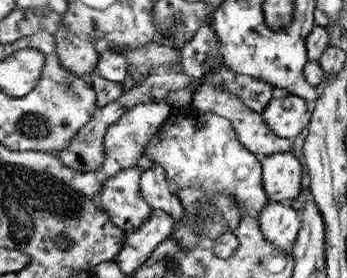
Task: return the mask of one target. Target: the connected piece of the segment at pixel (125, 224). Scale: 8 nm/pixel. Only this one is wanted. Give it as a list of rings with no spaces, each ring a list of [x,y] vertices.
[[[142,162],[108,177],[104,190],[97,197],[100,207],[108,211],[116,227],[126,233],[141,229],[153,210],[140,195],[139,178],[145,170],[145,162]]]

